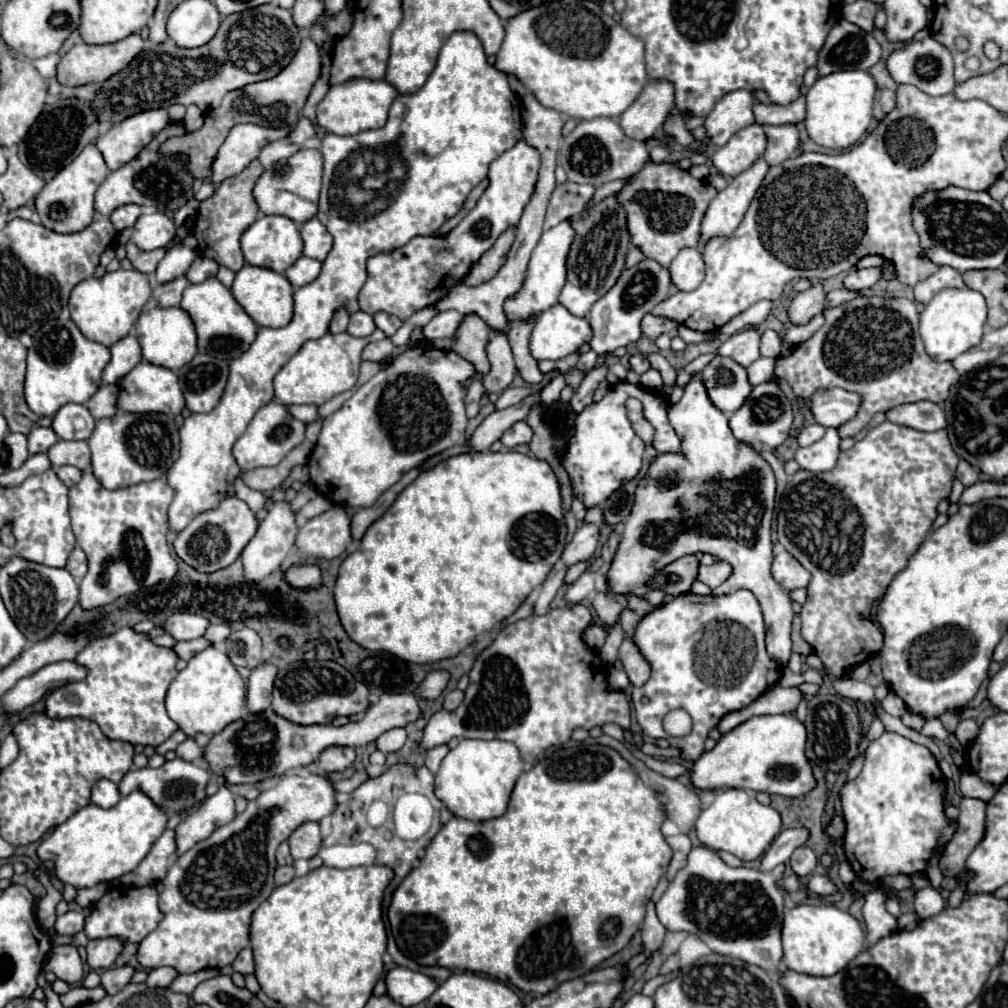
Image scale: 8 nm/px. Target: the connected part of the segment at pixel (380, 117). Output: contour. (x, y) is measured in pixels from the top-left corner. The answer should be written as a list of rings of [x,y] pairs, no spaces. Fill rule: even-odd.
[[[353,79],[341,85],[333,85],[317,105],[317,125],[333,135],[355,135],[367,129],[379,129],[387,123],[389,107],[397,95],[399,93],[395,91],[395,87],[391,87],[385,79]]]

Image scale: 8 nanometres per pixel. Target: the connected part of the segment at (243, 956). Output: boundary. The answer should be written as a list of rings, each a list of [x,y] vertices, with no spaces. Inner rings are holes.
[[[243,949],[239,953],[239,957],[233,963],[233,971],[241,973],[241,975],[251,975],[253,973],[253,953],[251,953],[251,949]]]

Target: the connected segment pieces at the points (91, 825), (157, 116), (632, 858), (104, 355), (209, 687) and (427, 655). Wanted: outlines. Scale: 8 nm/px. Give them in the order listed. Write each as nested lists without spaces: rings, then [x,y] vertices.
[[[133,791],[121,797],[111,809],[101,809],[91,803],[77,811],[39,843],[37,857],[41,861],[53,861],[55,877],[61,883],[73,885],[75,889],[89,889],[135,871],[165,831],[165,823],[167,815],[145,793]]]
[[[151,109],[127,117],[101,135],[95,145],[111,171],[129,163],[169,123],[165,109]]]
[[[579,745],[573,749],[551,751],[531,771],[523,773],[517,779],[507,811],[501,817],[489,819],[489,821],[467,821],[461,817],[451,817],[451,821],[445,823],[441,831],[431,839],[429,847],[425,849],[425,857],[401,881],[401,885],[395,889],[391,897],[387,919],[389,919],[391,933],[395,937],[399,951],[405,957],[425,967],[439,965],[453,971],[485,973],[489,977],[511,983],[513,987],[525,993],[533,993],[533,995],[551,993],[563,981],[581,977],[583,973],[595,969],[599,963],[603,963],[605,959],[621,951],[631,941],[631,937],[635,935],[635,931],[639,929],[645,917],[645,905],[651,899],[657,881],[667,871],[667,865],[671,859],[671,847],[665,843],[661,835],[663,811],[659,805],[661,801],[655,795],[655,791],[647,787],[637,777],[635,771],[631,771],[631,765],[617,751],[605,745]]]
[[[51,321],[33,335],[33,347],[27,355],[25,401],[37,415],[53,417],[59,407],[67,403],[85,403],[101,383],[101,373],[111,359],[109,349],[101,343],[89,341],[77,325],[69,321]]]
[[[209,645],[209,649],[197,653],[187,663],[187,667],[177,673],[177,677],[169,685],[165,707],[169,717],[187,737],[193,737],[197,733],[215,735],[225,729],[225,725],[241,717],[245,707],[245,681],[229,661],[227,653],[215,645]]]
[[[499,451],[499,453],[465,453],[449,457],[435,467],[421,471],[421,475],[401,491],[401,495],[395,499],[395,503],[379,517],[365,533],[365,537],[359,543],[359,549],[349,553],[341,567],[339,577],[333,589],[337,613],[341,619],[343,629],[355,641],[357,645],[369,649],[369,651],[387,651],[391,655],[397,655],[403,661],[409,663],[433,663],[441,659],[455,657],[461,649],[469,647],[473,639],[485,631],[491,631],[497,623],[507,619],[515,609],[525,601],[525,597],[545,581],[549,569],[553,563],[561,557],[565,549],[565,517],[561,509],[561,495],[559,495],[559,483],[555,473],[551,471],[547,461],[517,453],[517,451]]]

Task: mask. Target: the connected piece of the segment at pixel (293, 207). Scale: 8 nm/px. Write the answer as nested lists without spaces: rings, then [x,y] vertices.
[[[301,149],[289,159],[273,165],[273,169],[265,169],[253,189],[259,211],[265,215],[283,215],[295,223],[309,221],[317,213],[321,175],[323,175],[323,157],[317,149]]]

